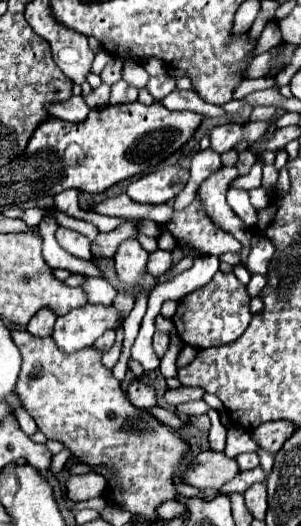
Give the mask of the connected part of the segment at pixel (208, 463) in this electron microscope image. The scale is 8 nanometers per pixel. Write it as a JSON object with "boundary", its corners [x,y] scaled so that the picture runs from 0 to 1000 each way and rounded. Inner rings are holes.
{"boundary":[[[671,857],[605,903],[605,911],[658,930],[731,930],[797,899],[791,876],[718,857]]]}

